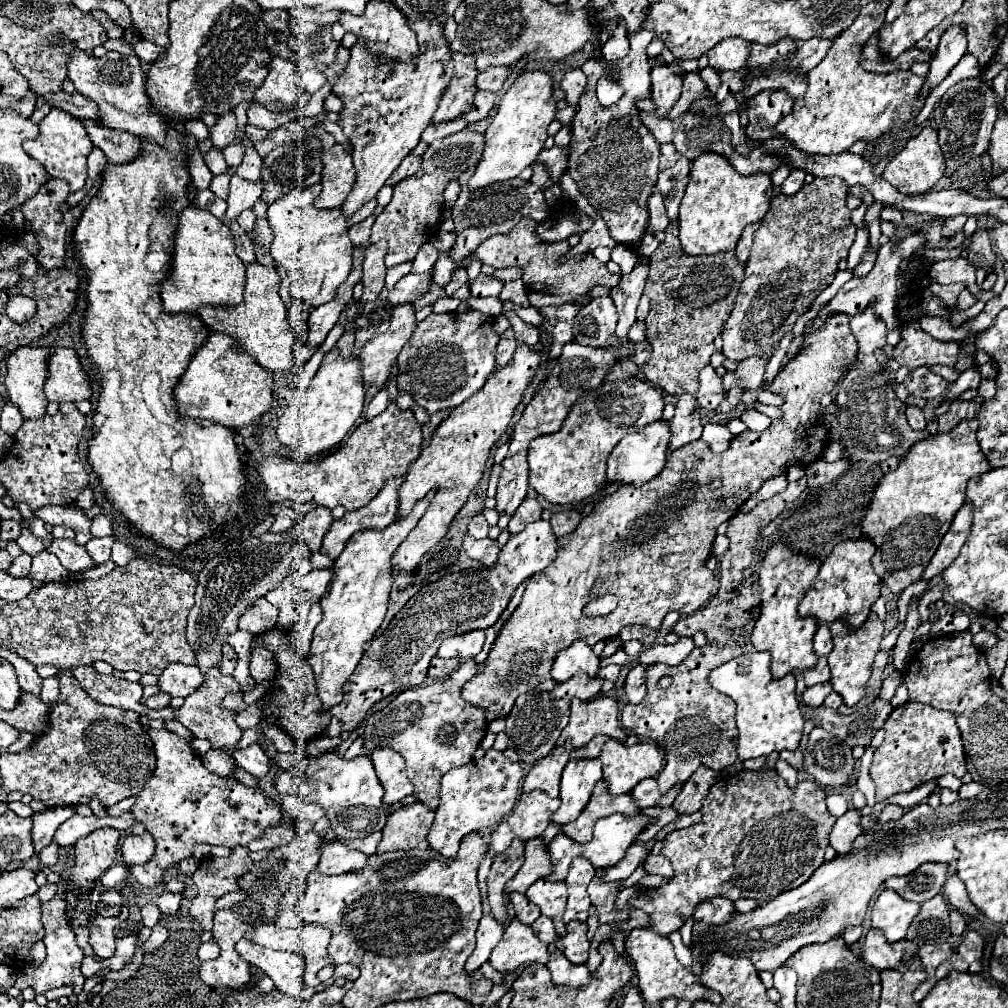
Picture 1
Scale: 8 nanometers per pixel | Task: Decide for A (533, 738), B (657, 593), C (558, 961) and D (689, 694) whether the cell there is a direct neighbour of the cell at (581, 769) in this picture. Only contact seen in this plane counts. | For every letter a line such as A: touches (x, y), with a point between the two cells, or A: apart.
A: apart
B: apart
C: apart
D: apart

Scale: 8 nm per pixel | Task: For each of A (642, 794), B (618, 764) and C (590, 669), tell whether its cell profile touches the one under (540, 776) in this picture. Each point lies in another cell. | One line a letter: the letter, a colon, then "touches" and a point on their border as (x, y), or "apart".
A: apart
B: apart
C: apart

